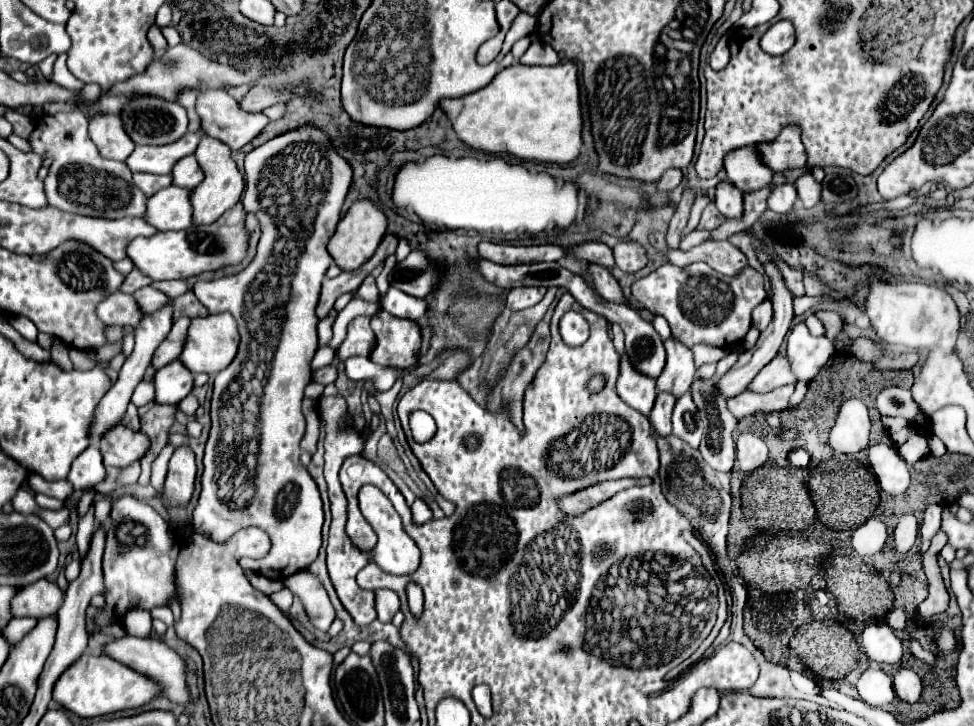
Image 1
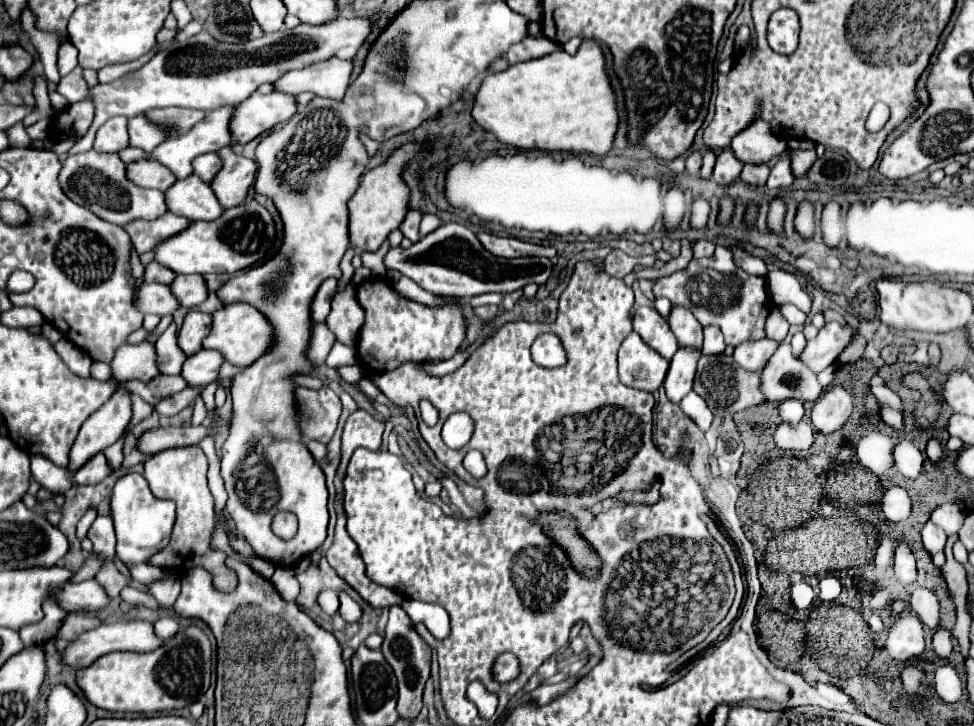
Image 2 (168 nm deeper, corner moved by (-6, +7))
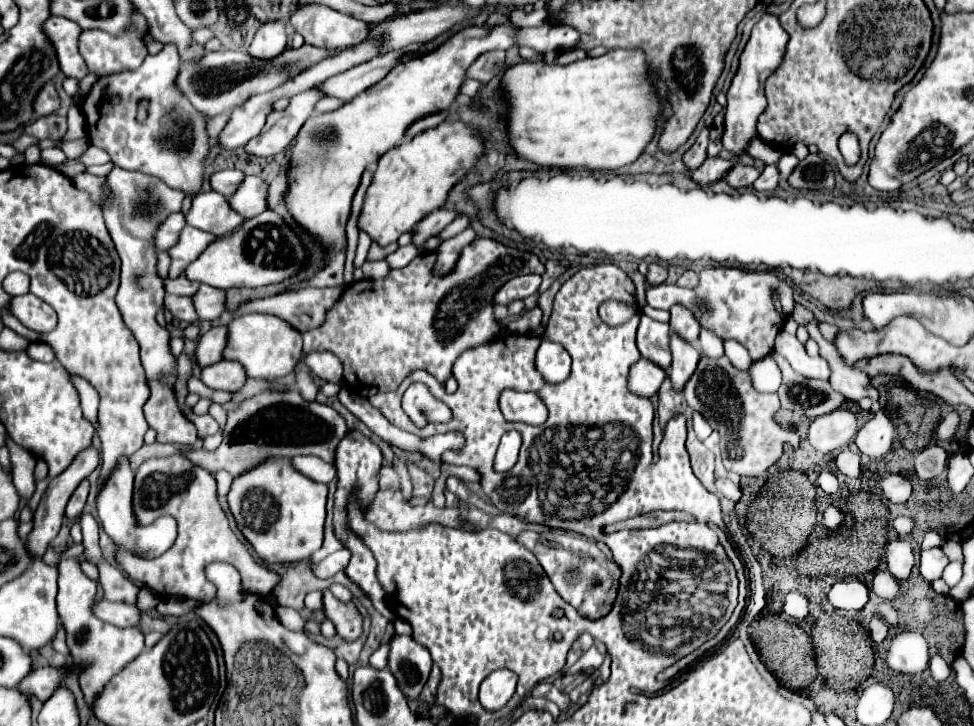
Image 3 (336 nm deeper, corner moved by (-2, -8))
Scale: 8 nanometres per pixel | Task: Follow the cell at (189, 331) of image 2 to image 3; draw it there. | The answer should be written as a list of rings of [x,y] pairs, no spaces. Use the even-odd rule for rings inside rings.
[[[227,326],[211,328],[207,334],[199,338],[197,346],[197,362],[201,366],[211,366],[223,360],[223,348],[227,346]]]

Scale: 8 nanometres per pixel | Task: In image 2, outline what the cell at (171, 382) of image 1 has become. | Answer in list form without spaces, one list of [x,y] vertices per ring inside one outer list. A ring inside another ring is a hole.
[[[201,349],[201,353],[193,353],[185,359],[183,369],[181,369],[181,377],[187,381],[189,387],[207,385],[211,381],[217,381],[217,373],[219,373],[221,363],[223,363],[223,357],[217,351]]]

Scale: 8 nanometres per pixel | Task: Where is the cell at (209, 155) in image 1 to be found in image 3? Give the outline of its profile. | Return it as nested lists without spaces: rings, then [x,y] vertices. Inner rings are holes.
[[[247,176],[237,192],[229,198],[231,206],[245,218],[253,218],[267,210],[269,184],[259,176]]]

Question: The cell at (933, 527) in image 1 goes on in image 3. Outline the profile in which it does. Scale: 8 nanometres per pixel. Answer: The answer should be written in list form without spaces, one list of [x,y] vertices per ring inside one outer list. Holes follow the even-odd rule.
[[[931,548],[921,552],[921,576],[927,582],[941,578],[947,564],[949,564],[949,558],[943,554],[941,548]]]

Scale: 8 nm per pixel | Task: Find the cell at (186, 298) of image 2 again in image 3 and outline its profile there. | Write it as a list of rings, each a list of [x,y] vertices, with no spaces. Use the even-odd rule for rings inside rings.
[[[203,284],[193,296],[201,320],[217,320],[225,312],[225,290]]]

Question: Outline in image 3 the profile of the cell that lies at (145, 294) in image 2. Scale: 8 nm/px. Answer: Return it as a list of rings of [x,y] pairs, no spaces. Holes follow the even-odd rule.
[[[167,294],[165,296],[165,308],[169,308],[171,314],[183,322],[197,322],[199,320],[191,296],[169,296]]]

